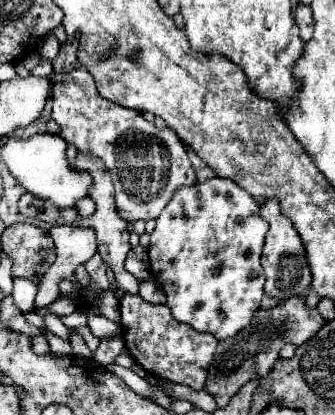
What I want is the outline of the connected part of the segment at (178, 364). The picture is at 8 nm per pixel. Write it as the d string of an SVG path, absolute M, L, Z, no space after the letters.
M126 293L120 299L120 313L126 349L146 373L170 383L188 385L196 391L204 389L208 367L212 365L218 343L212 335L198 333L192 327L178 323L166 305L152 305L140 295Z

